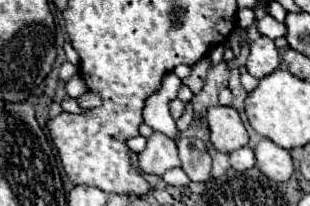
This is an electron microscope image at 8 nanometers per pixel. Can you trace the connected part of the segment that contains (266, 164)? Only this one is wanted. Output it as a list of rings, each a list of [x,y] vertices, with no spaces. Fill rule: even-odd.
[[[262,138],[258,142],[258,146],[254,148],[256,152],[256,162],[258,168],[264,170],[264,174],[268,174],[268,178],[276,180],[276,182],[286,182],[292,172],[294,172],[294,162],[288,150],[280,148],[278,144],[274,144],[268,138]]]

